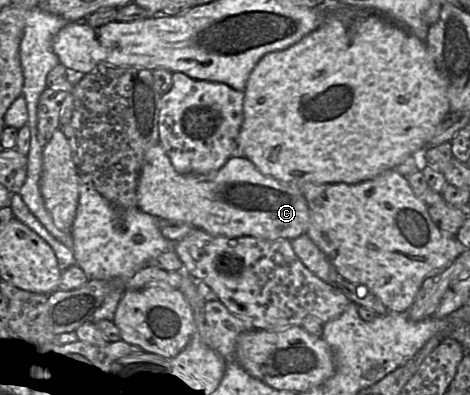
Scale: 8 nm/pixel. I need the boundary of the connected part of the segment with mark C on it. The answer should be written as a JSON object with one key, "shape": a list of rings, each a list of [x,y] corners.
{"shape":[[[160,143],[147,150],[138,178],[137,207],[162,221],[179,221],[213,236],[238,238],[250,236],[265,240],[293,240],[306,233],[309,225],[308,204],[296,184],[287,184],[262,174],[242,154],[228,159],[219,170],[209,174],[181,174],[176,171]]]}

